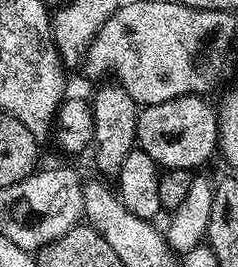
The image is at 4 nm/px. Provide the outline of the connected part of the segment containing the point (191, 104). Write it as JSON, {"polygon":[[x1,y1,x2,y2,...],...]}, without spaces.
{"polygon":[[181,95,172,101,160,101,151,107,142,107,138,112,137,146,159,168,188,169,197,172,219,150,218,112,206,104,200,95]]}

